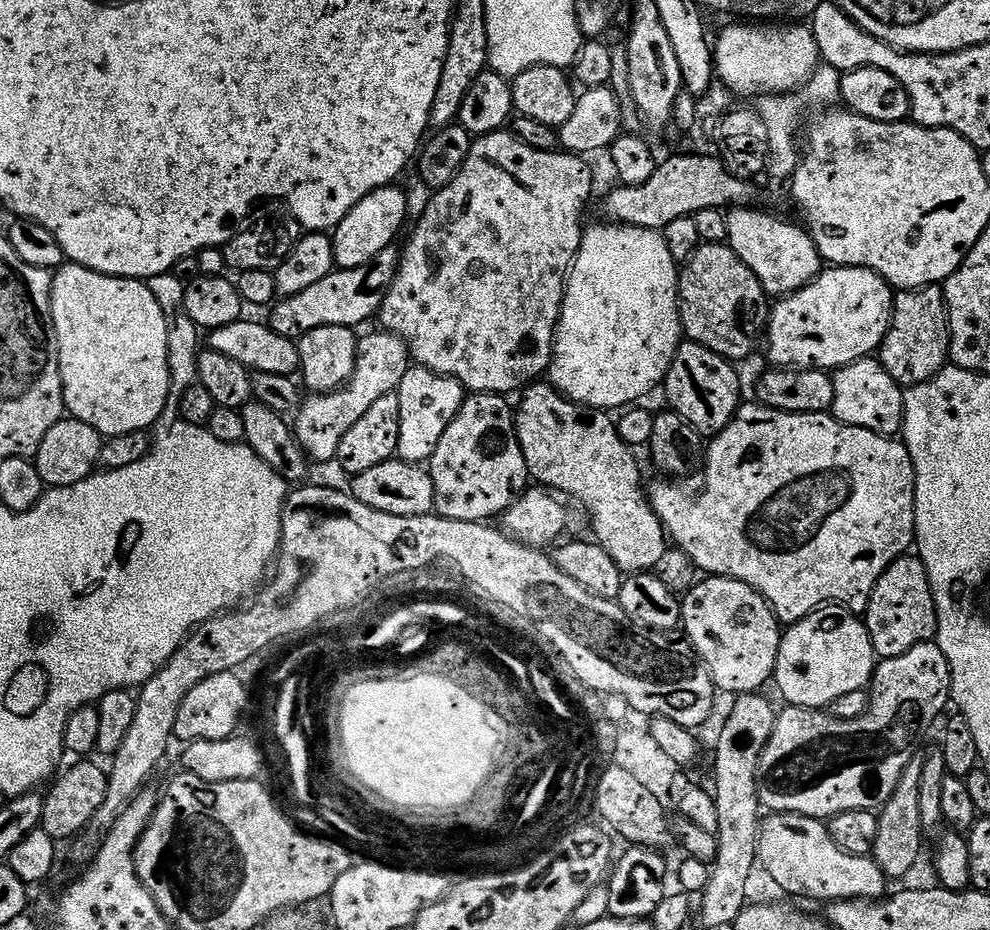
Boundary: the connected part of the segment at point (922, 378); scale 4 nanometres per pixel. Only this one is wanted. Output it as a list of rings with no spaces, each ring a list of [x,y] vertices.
[[[912,312],[899,320],[900,317],[889,327],[888,336],[884,339],[884,344],[878,353],[878,360],[888,360],[888,366],[885,369],[897,384],[901,380],[911,380],[914,386],[927,384],[944,369],[950,360],[950,329],[945,317],[943,315],[940,317],[936,312]]]

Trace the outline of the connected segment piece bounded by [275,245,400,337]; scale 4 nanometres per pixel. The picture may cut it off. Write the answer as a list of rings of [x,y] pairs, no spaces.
[[[390,245],[380,254],[378,254],[375,263],[371,265],[370,271],[372,273],[368,276],[368,288],[352,288],[351,280],[353,273],[348,270],[341,271],[337,274],[331,274],[325,277],[324,280],[318,280],[307,285],[308,288],[296,301],[292,304],[292,309],[289,312],[280,312],[276,316],[276,328],[275,331],[281,336],[291,337],[293,334],[303,334],[311,331],[312,328],[324,327],[327,324],[344,324],[344,325],[355,325],[355,320],[368,320],[377,315],[382,307],[382,296],[381,293],[385,291],[392,284],[393,280],[396,279],[396,273],[398,273],[400,252],[395,245]]]

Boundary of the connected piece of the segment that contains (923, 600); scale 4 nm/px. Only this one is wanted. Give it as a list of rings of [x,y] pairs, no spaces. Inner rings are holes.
[[[919,555],[899,556],[880,575],[876,588],[868,597],[866,613],[868,630],[881,657],[903,657],[912,648],[931,641],[936,635],[936,603],[932,597],[932,587]]]

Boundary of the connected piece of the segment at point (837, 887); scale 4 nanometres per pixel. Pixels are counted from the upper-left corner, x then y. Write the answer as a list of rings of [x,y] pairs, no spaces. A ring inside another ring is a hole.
[[[802,816],[802,830],[789,830],[779,835],[778,846],[762,848],[766,866],[776,876],[784,889],[784,896],[808,898],[810,900],[879,899],[885,890],[888,877],[873,857],[851,855],[844,852],[829,838],[827,825],[823,821]]]

